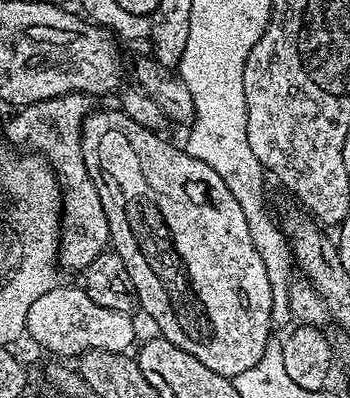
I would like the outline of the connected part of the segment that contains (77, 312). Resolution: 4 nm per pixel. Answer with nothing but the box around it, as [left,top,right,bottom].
[26,285,137,357]

